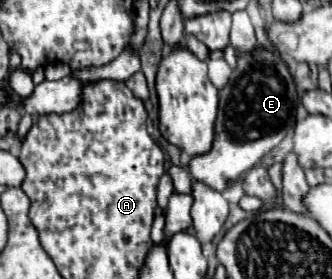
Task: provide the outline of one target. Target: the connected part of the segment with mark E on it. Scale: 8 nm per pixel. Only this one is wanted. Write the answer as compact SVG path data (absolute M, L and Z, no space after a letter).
M256 47L250 53L238 55L238 67L234 69L228 85L220 91L212 149L190 159L188 169L192 177L216 191L226 191L242 173L250 171L268 151L292 133L296 107L298 93L294 79L278 51L272 53Z

